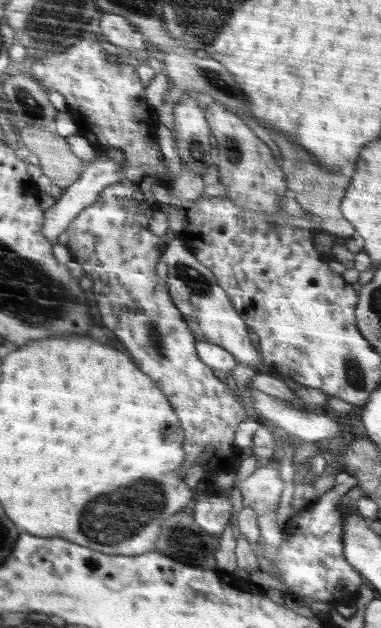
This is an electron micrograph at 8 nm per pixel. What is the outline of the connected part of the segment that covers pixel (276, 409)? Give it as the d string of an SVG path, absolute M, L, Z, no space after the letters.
M249 388L253 415L272 422L278 431L295 435L301 442L314 444L322 439L341 436L337 421L325 414L309 413L292 408L288 402L278 400L260 390Z

